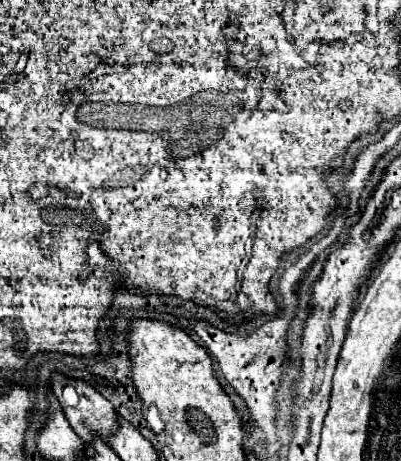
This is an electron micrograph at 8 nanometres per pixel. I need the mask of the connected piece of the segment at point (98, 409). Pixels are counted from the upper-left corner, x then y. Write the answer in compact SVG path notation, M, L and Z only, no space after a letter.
M62 374L52 376L52 388L54 394L60 398L60 386L72 384L80 396L78 406L62 406L66 420L74 428L74 432L86 442L90 434L98 434L98 438L108 438L112 430L118 430L118 418L112 404L96 392L92 386L88 386L82 380L70 380Z

